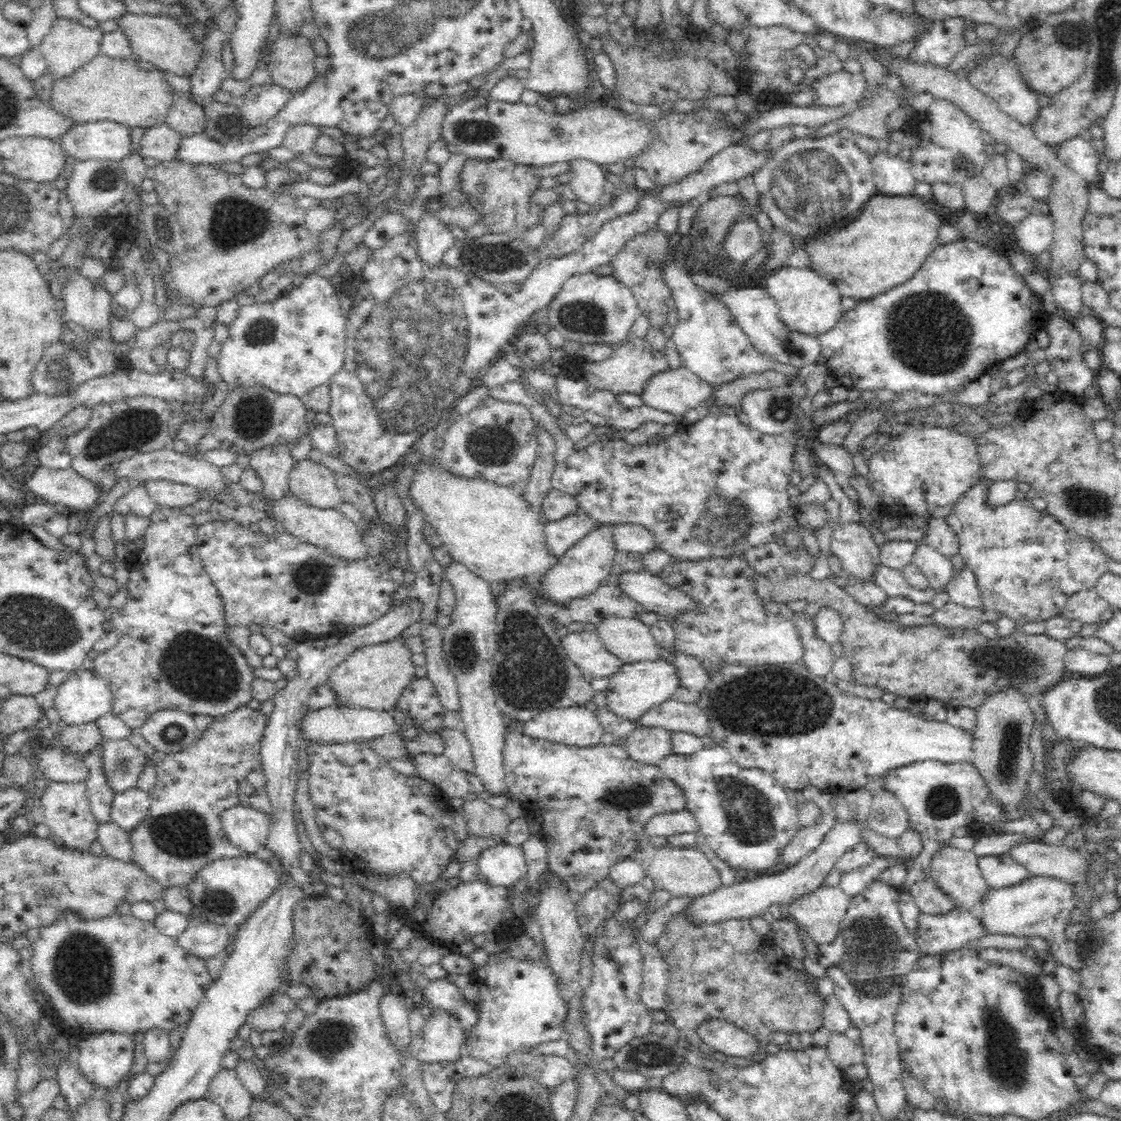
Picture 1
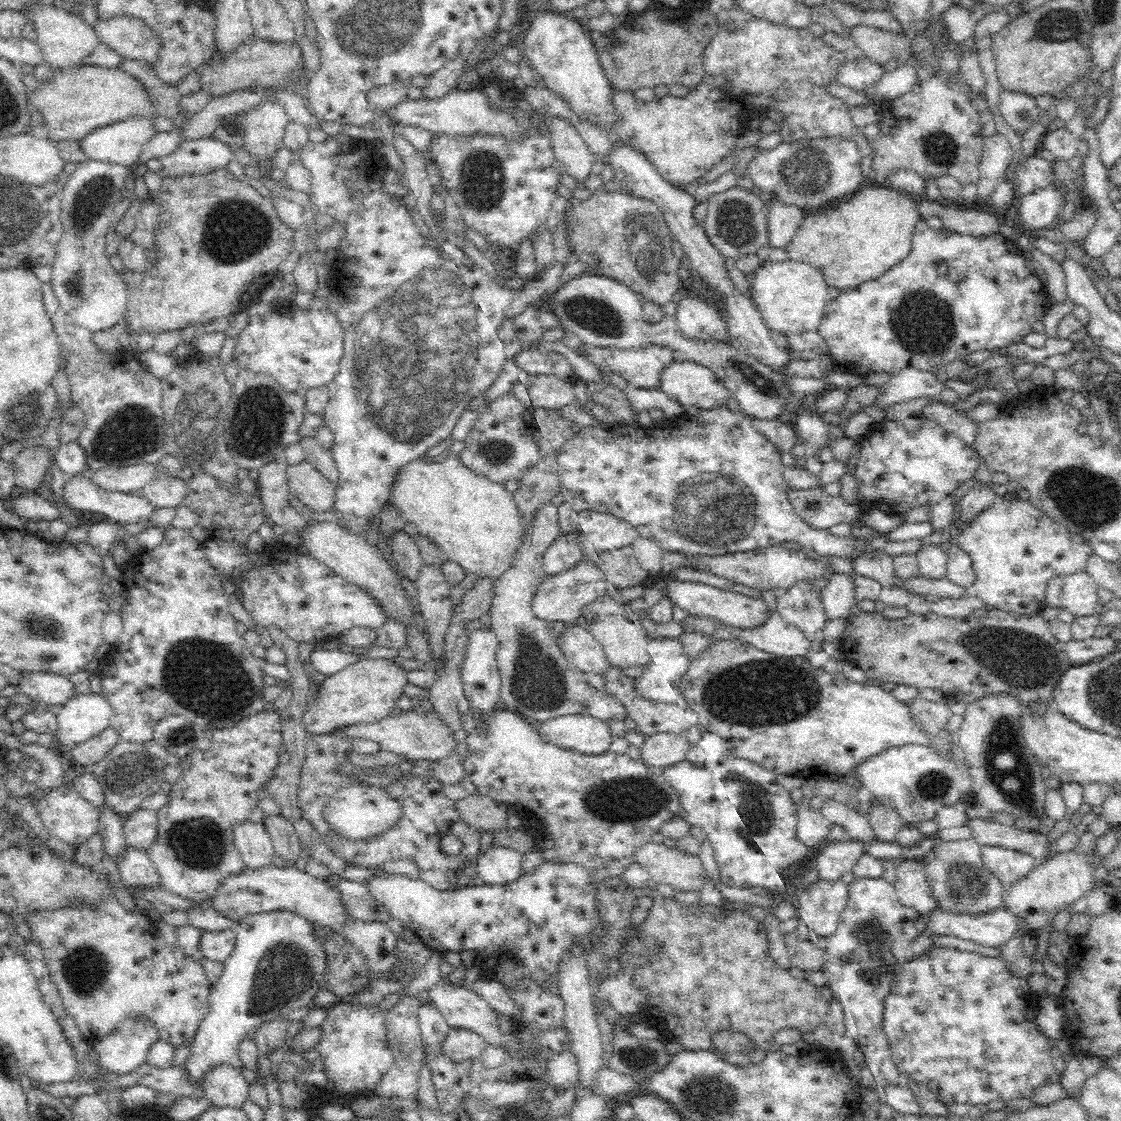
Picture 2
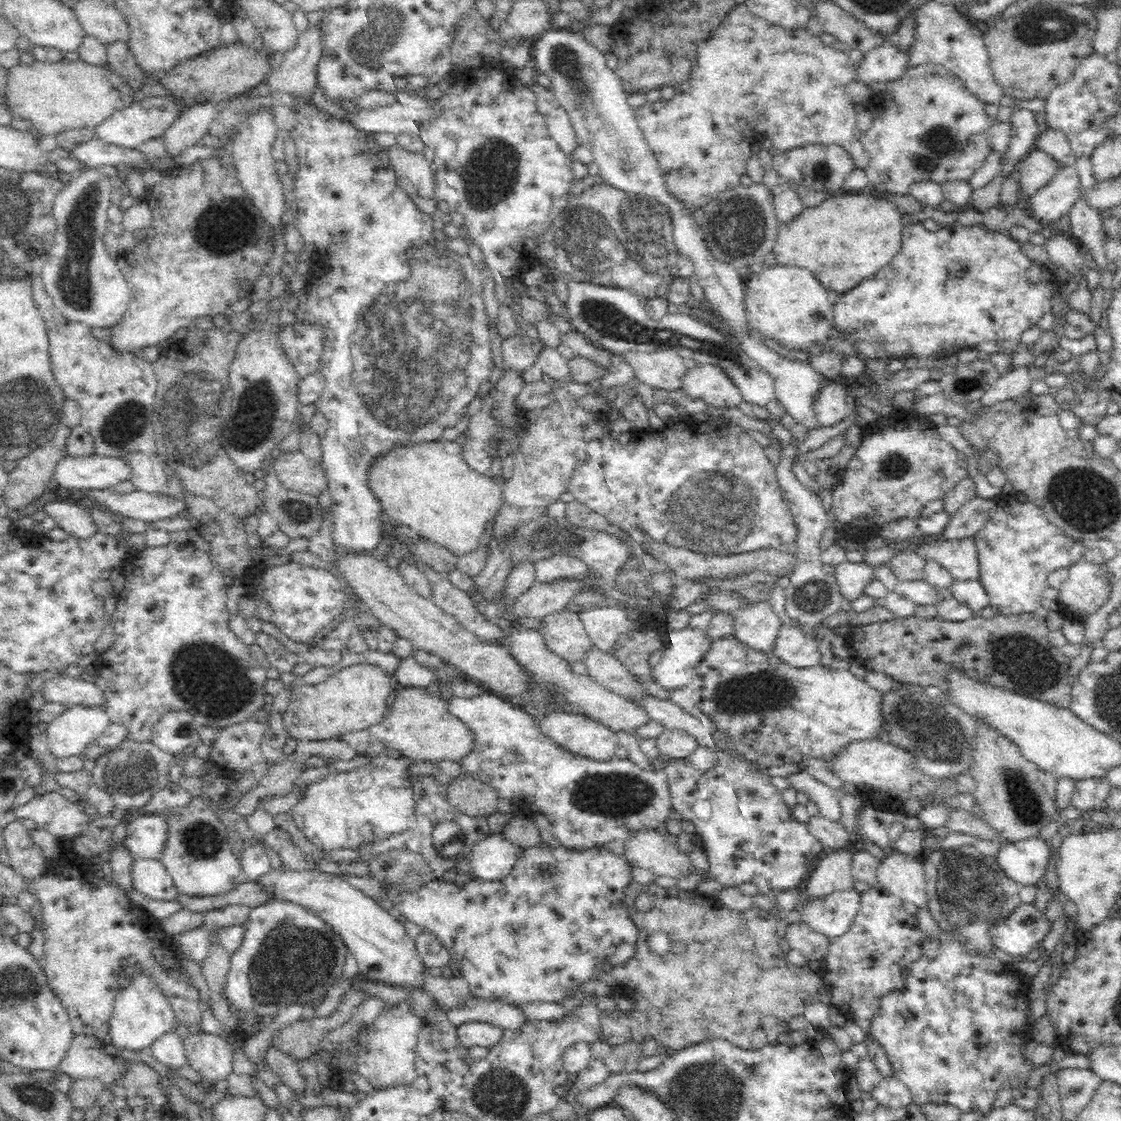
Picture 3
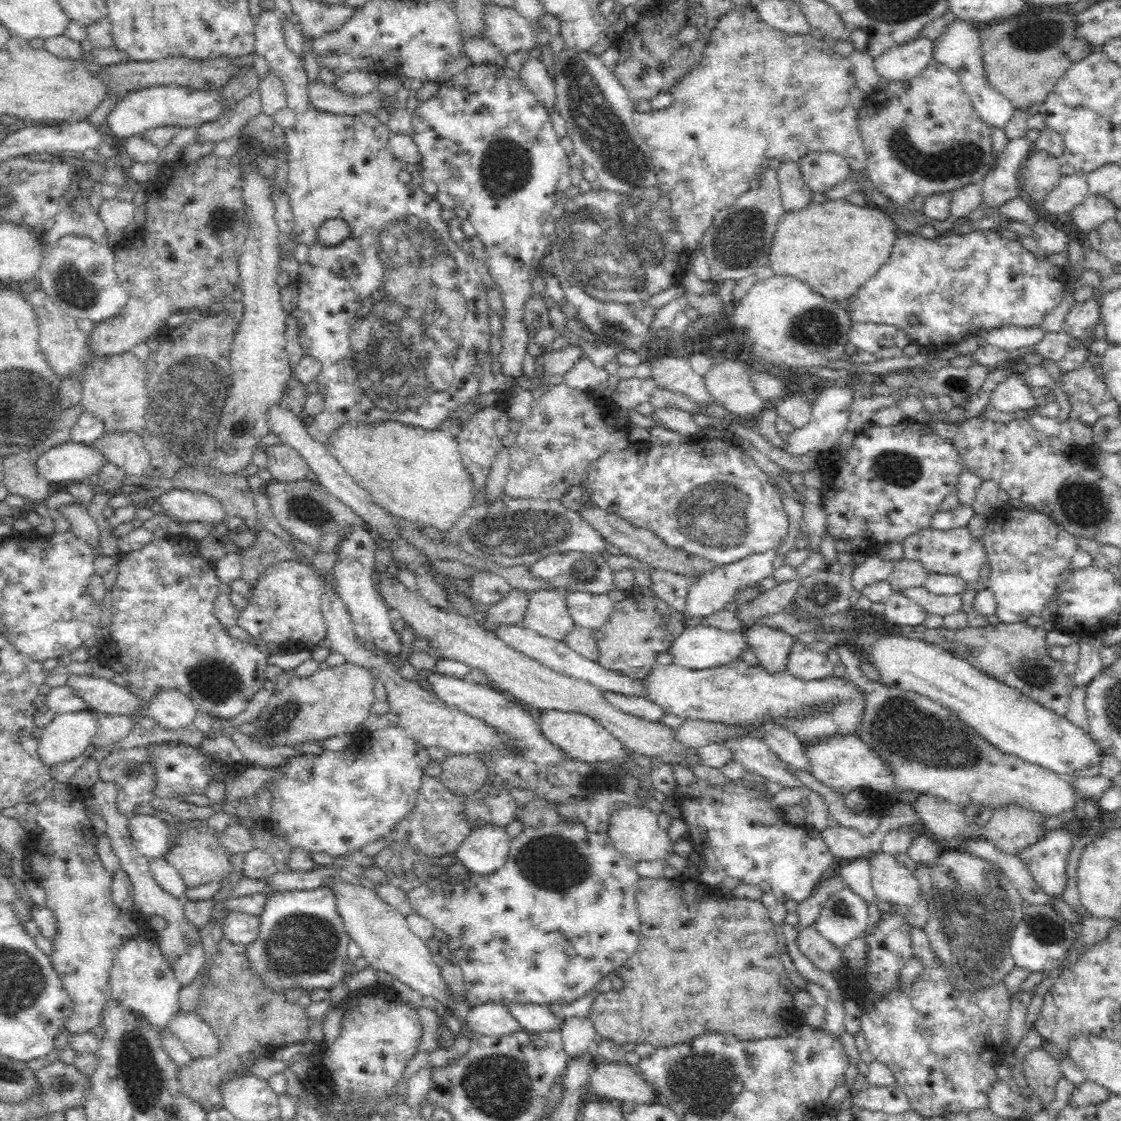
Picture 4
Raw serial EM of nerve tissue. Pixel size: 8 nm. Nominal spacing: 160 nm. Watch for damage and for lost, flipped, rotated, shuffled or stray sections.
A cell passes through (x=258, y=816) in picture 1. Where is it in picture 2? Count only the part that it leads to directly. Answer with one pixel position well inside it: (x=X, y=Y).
(x=252, y=840)

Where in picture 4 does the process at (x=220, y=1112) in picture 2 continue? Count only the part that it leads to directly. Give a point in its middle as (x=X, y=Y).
(x=251, y=1100)

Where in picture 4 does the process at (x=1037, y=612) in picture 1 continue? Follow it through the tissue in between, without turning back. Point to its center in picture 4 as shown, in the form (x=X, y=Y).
(x=1027, y=552)

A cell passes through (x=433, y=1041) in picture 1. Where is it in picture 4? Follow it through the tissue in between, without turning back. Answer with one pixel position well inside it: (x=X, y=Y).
(x=492, y=1020)

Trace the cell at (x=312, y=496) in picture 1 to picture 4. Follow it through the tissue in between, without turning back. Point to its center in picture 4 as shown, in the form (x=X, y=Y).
(x=284, y=463)

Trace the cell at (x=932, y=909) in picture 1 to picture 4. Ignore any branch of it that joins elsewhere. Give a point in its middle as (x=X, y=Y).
(x=893, y=883)

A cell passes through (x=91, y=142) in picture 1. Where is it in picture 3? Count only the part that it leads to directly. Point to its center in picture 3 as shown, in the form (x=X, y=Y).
(x=143, y=121)

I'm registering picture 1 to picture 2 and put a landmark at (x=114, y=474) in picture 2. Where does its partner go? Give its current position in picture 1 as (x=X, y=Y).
(x=109, y=465)

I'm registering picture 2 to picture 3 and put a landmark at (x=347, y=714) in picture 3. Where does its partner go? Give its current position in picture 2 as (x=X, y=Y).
(x=349, y=716)

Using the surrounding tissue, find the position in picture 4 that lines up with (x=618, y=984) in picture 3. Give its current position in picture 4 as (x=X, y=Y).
(x=615, y=977)

